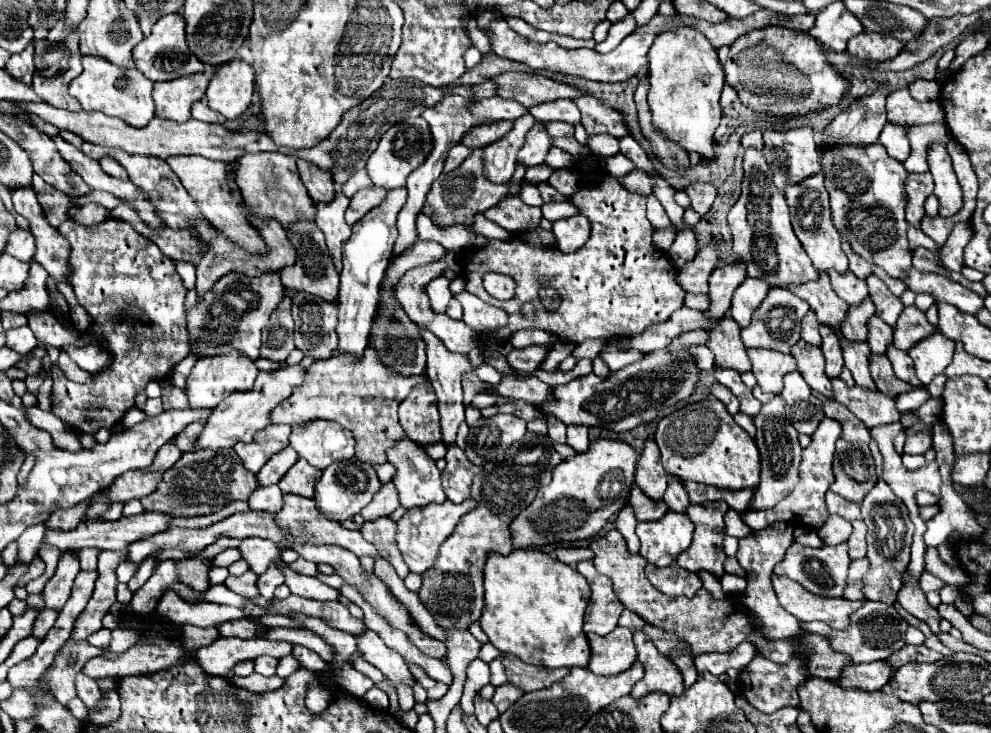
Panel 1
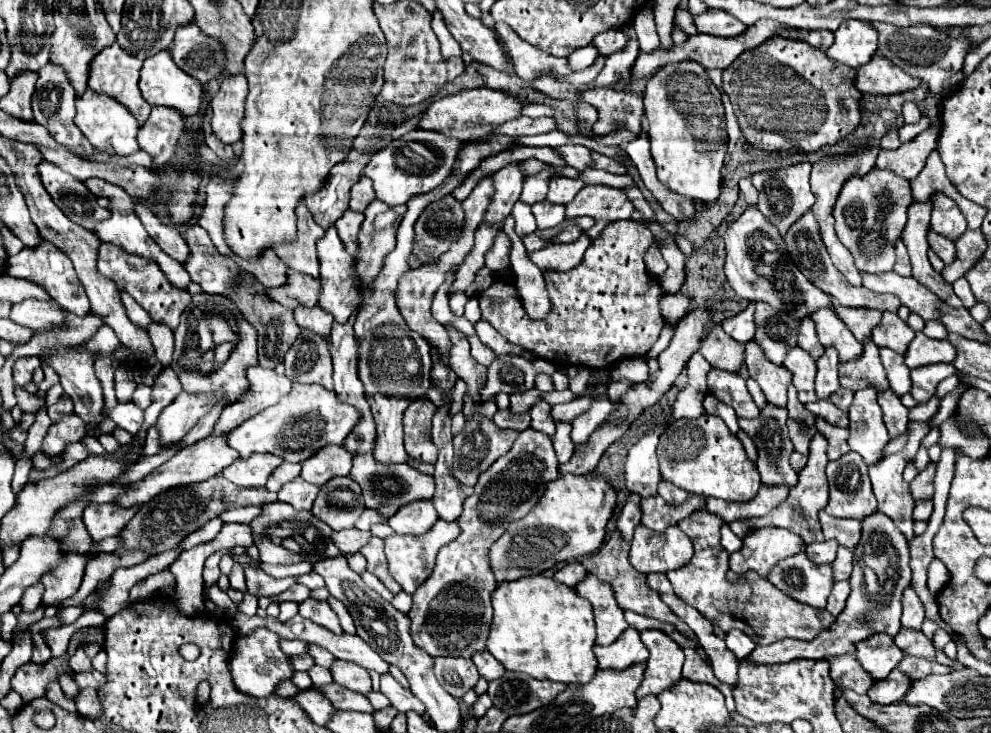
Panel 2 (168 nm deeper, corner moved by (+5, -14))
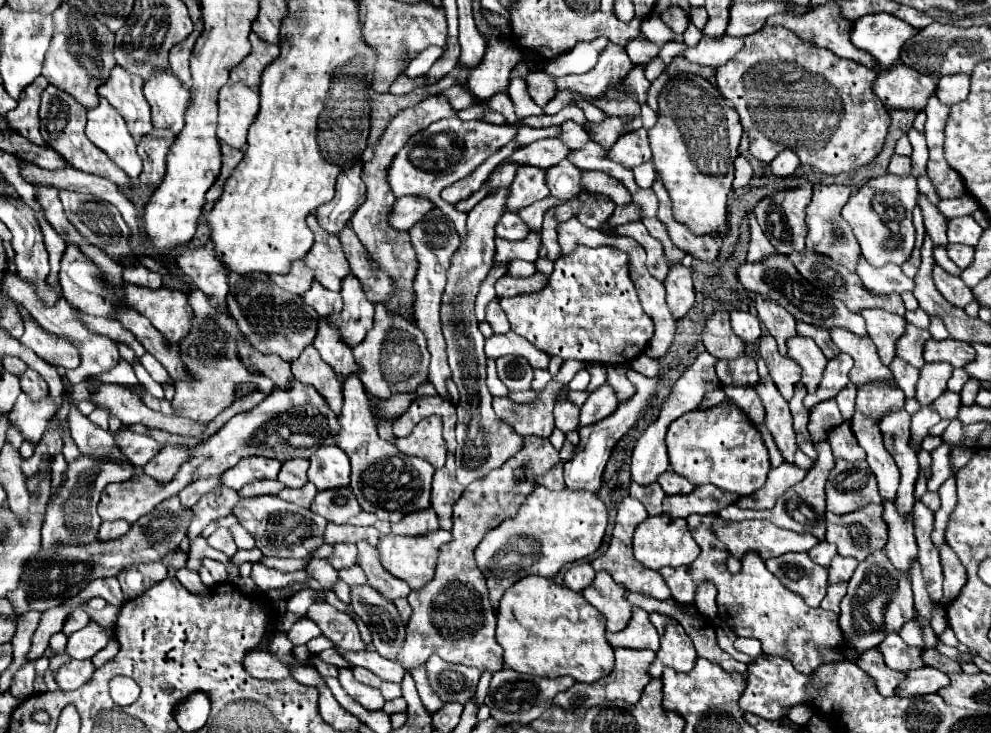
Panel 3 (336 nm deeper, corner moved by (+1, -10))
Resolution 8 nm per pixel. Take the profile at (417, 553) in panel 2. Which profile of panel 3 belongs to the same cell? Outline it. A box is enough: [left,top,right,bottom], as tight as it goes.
[377,529,453,589]

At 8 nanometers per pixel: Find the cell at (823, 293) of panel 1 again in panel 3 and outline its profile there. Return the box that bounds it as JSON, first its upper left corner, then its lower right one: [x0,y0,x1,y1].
[831,327,893,387]

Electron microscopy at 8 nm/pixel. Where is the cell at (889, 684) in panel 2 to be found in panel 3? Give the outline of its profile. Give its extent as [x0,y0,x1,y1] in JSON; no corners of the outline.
[897,667,949,697]

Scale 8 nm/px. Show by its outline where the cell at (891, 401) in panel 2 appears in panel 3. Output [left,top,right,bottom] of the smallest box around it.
[879,409,919,517]

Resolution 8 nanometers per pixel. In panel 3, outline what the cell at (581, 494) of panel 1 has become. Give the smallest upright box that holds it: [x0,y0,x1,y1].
[475,487,607,611]

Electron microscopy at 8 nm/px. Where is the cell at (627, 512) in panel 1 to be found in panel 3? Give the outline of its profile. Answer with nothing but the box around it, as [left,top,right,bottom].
[629,481,665,515]

